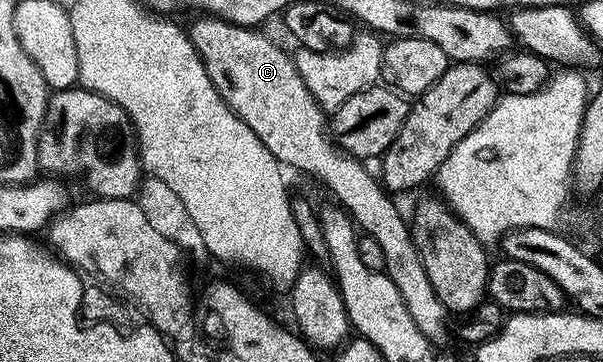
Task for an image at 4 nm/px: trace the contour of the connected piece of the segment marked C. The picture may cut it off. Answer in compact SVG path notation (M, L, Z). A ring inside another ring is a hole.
M201 16L197 20L193 27L188 27L187 35L204 63L210 85L220 99L259 138L282 167L291 166L320 178L356 227L373 238L382 249L385 261L383 272L395 288L399 288L399 296L419 332L423 332L430 343L443 341L449 334L445 327L447 311L427 280L427 272L408 223L401 222L401 214L391 202L391 196L383 186L379 186L380 181L371 176L364 167L366 165L328 142L329 138L325 135L326 115L298 74L294 59L256 29L236 26L210 16Z

